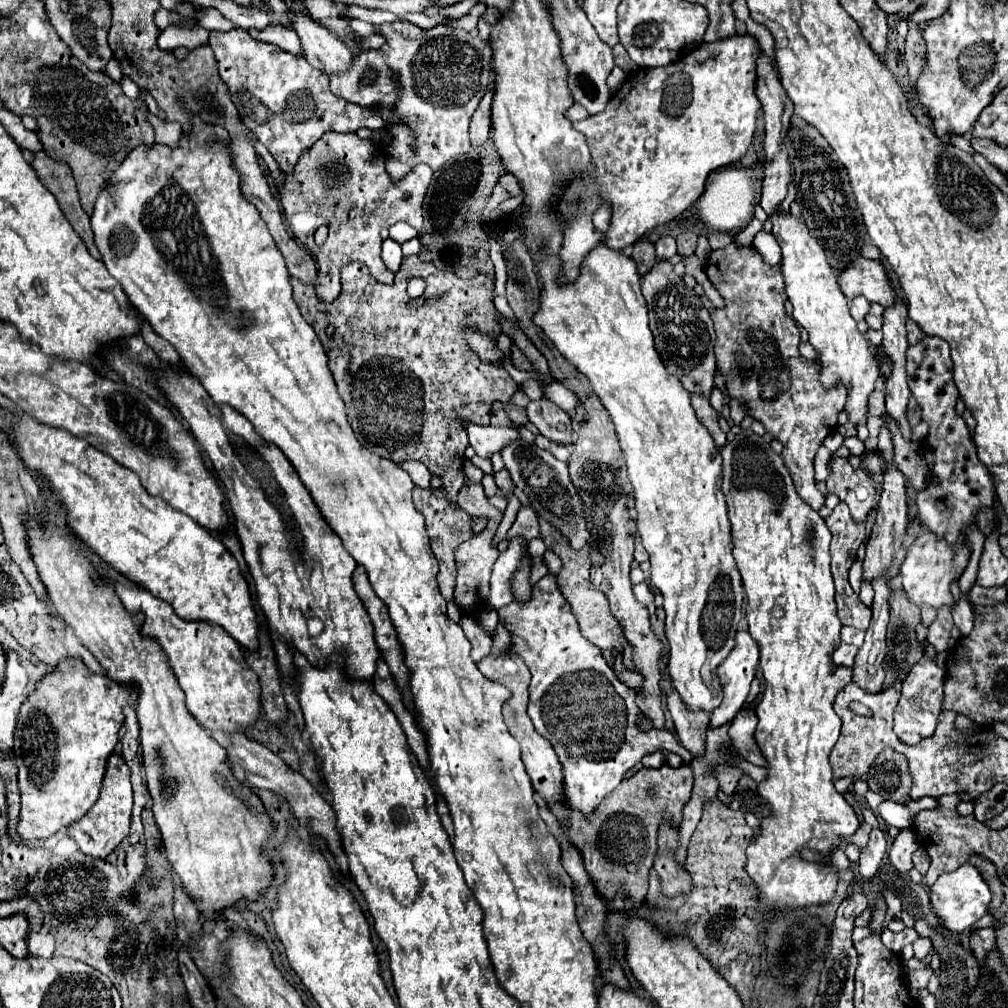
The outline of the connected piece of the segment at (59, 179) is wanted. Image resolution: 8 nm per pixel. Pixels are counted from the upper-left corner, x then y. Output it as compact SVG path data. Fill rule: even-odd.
M43 150L35 152L31 166L35 168L43 186L57 198L63 214L71 222L73 230L87 244L91 256L99 258L99 252L93 244L89 214L79 204L79 196L77 196L77 190L75 190L75 180L73 180L73 174L71 174L69 166L65 166L65 162L61 162L61 160L51 160Z

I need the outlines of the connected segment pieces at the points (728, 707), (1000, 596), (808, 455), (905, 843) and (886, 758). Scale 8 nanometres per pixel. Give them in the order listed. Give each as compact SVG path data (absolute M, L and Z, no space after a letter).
M745 628L737 632L735 648L729 656L717 666L717 678L723 690L723 702L711 712L709 730L725 726L733 720L733 716L743 708L745 698L749 694L749 684L755 678L759 662L759 648L749 636Z
M973 586L969 592L969 600L975 606L995 606L1001 602L1007 602L1007 588L999 586L999 588L983 588L983 586Z
M729 244L721 250L713 250L707 258L705 272L711 280L711 284L717 288L717 292L723 296L725 306L715 308L711 314L715 332L717 332L717 344L715 344L715 358L717 358L717 372L725 378L725 386L731 398L743 400L747 416L759 420L765 430L783 444L781 458L785 458L785 466L793 478L797 494L813 508L821 510L825 506L825 496L815 488L813 478L813 456L817 448L823 444L825 436L831 434L837 428L837 416L845 406L845 388L837 386L831 390L825 390L819 384L819 366L811 360L805 360L799 354L799 328L791 318L785 314L783 302L787 300L783 290L783 278L779 272L779 266L767 266L763 258L755 252L751 246L735 246Z
M905 828L897 834L897 838L891 844L889 850L889 860L893 864L893 868L897 868L899 872L909 872L913 868L911 864L911 854L919 848L919 842L913 834L911 828Z
M889 748L883 750L871 766L867 784L873 792L881 794L885 800L907 804L911 800L909 790L913 780L911 780L905 756Z

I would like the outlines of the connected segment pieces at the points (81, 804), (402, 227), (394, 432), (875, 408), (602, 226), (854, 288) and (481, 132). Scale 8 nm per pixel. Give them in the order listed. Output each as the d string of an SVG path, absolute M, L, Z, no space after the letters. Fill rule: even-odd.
M65 658L65 660L61 660L49 674L45 674L39 680L35 692L21 706L17 728L15 728L13 752L15 752L15 762L17 762L17 768L19 768L19 790L21 790L21 812L19 812L19 822L17 822L17 834L19 834L21 840L45 840L45 838L53 836L55 832L59 832L63 826L69 826L69 824L81 820L87 814L87 810L97 802L101 780L103 780L103 774L105 774L105 764L107 764L107 758L113 754L115 744L119 742L119 728L123 724L123 708L127 704L135 706L133 692L127 686L119 686L119 682L113 682L113 680L103 678L103 676L95 676L93 672L89 672L85 668L81 658Z
M397 222L395 226L389 228L389 236L391 236L393 240L397 240L399 244L403 244L403 242L415 238L417 234L419 234L419 232L417 232L415 228L411 228L409 224L405 224L405 222Z
M403 256L401 268L395 274L393 286L379 286L377 280L369 274L369 270L359 264L351 262L343 268L343 290L339 298L331 304L321 302L311 286L291 280L293 284L293 298L303 314L303 318L315 328L327 356L329 368L335 376L337 388L341 398L347 406L349 424L357 436L357 440L369 448L373 454L381 458L389 458L397 464L407 460L423 462L433 476L443 478L441 490L413 490L415 508L425 516L427 534L431 540L433 554L439 562L437 584L445 600L453 600L455 588L455 560L453 550L473 536L473 520L471 516L457 506L455 492L463 486L463 452L469 446L469 436L465 434L465 426L461 422L477 422L489 424L491 404L495 400L503 402L507 414L513 414L515 424L525 424L527 414L523 408L509 408L507 402L517 390L515 380L507 374L501 364L483 362L467 344L465 332L467 328L491 328L493 332L501 332L499 324L495 322L493 310L493 280L477 274L471 280L459 278L451 270L439 270L433 262L421 260L419 256ZM411 278L421 278L425 282L425 292L419 298L407 296L407 282ZM327 324L335 326L333 336L327 336L323 328Z
M879 384L879 388L869 396L869 414L871 416L883 416L885 414L885 400L883 400L883 386Z
M601 200L601 204L599 204L599 208L593 212L593 226L601 232L601 234L605 234L607 230L609 230L609 222L611 222L611 210L609 210L609 202L605 202L605 200Z
M863 256L855 258L855 262L839 272L837 282L849 300L861 294L869 302L877 302L885 308L893 304L893 288L879 260L869 260Z
M489 86L485 98L479 102L471 124L469 124L469 134L471 134L471 146L481 146L489 138L489 110L491 110L491 98L493 98L493 86Z

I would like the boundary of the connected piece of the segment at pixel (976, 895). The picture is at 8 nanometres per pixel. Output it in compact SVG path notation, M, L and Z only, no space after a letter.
M963 864L955 872L939 876L937 882L929 888L929 896L931 896L931 906L937 914L937 918L943 922L943 926L953 932L959 932L959 934L969 930L979 918L983 918L987 914L989 902L991 902L989 886L981 878L979 870L971 864Z

